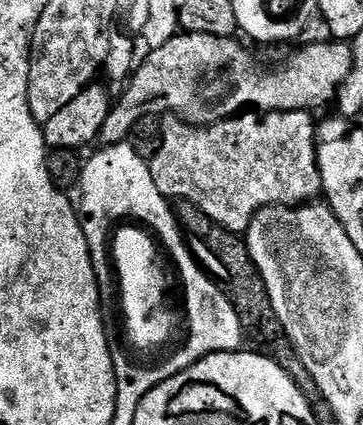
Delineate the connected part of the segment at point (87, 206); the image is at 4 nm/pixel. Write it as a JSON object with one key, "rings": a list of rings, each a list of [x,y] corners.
{"rings":[[[130,142],[114,143],[111,147],[100,146],[98,150],[99,152],[96,155],[88,157],[87,164],[84,165],[83,172],[79,175],[77,210],[80,222],[83,225],[91,225],[91,223],[95,223],[95,213],[103,215],[103,209],[123,209],[127,215],[142,216],[142,219],[151,219],[153,223],[161,225],[159,235],[176,235],[179,231],[173,231],[173,221],[176,218],[172,204],[167,196],[161,193],[161,189],[157,189],[157,185],[153,181],[150,162],[142,159]]]}

